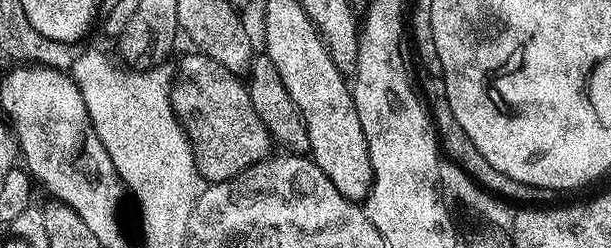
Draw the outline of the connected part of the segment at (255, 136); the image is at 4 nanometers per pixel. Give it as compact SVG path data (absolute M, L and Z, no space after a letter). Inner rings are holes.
M189 53L179 60L178 71L173 71L170 103L190 142L200 176L210 184L226 182L249 166L265 162L272 139L260 116L256 116L256 108L252 108L247 83L208 55Z

